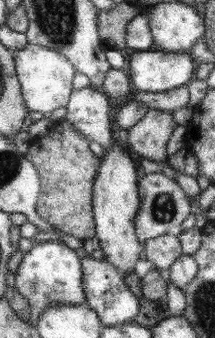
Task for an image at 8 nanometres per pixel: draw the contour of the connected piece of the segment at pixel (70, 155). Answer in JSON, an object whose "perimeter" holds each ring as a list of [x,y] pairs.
{"perimeter":[[[64,119],[55,122],[46,134],[29,140],[25,156],[33,162],[40,182],[35,212],[62,234],[84,241],[96,236],[93,224],[92,193],[100,161],[89,149],[89,142]]]}

